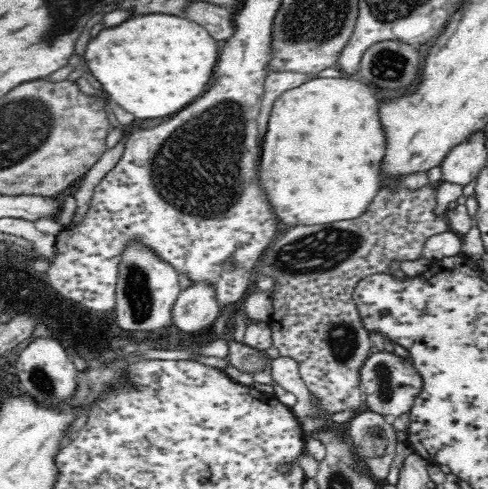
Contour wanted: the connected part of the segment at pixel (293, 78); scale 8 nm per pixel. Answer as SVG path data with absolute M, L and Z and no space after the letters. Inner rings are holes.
M269 72L264 80L264 97L261 102L261 114L259 114L259 144L265 142L267 126L269 126L269 114L273 110L279 96L287 90L293 90L297 86L307 82L311 76L297 74L296 72Z

